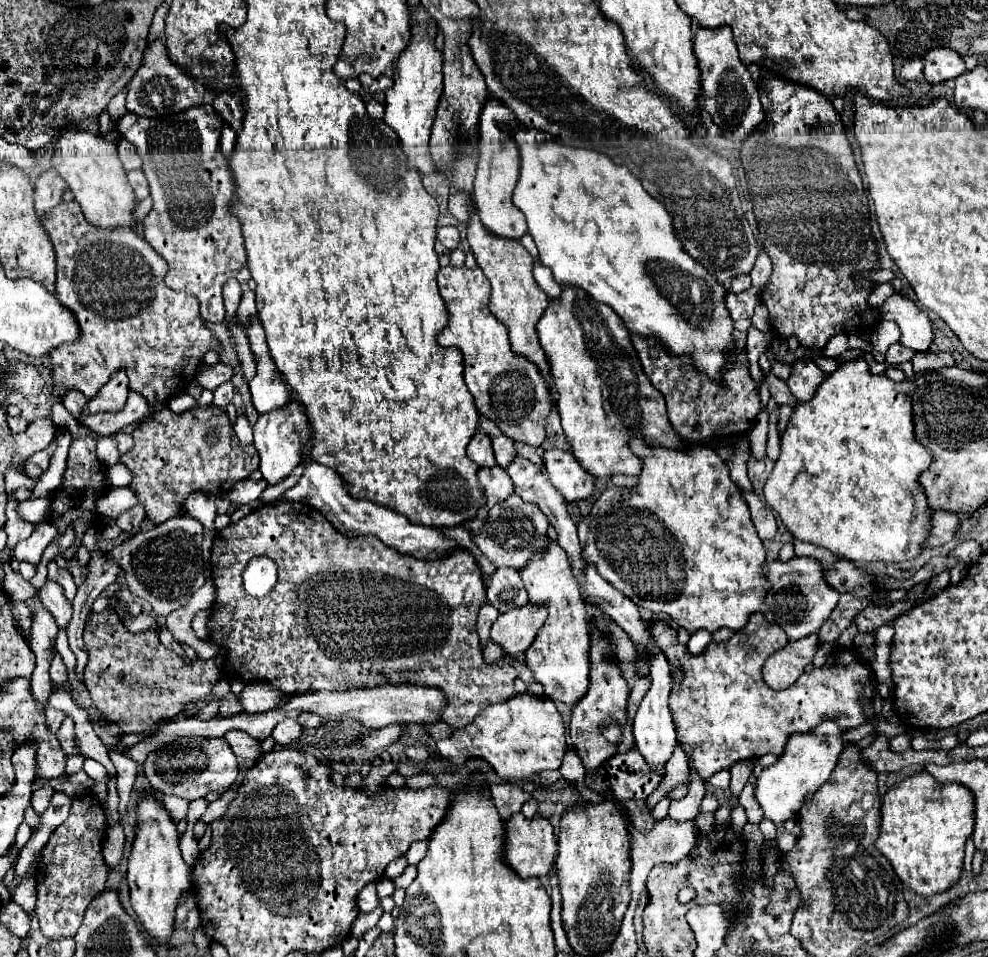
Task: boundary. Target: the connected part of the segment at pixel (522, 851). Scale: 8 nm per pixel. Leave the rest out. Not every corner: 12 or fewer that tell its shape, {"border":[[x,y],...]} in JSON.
{"border":[[507,820],[505,860],[521,878],[549,876],[557,854],[551,822]]}

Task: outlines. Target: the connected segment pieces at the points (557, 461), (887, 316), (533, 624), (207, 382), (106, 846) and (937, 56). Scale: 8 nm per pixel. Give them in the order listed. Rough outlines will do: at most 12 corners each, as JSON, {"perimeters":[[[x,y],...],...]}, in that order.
{"perimeters":[[[567,450],[543,454],[551,484],[567,502],[593,496],[595,476]],[[901,292],[881,308],[883,320],[901,328],[901,344],[917,352],[931,346],[927,314]],[[533,604],[505,612],[491,640],[519,656],[533,644],[547,610]],[[229,364],[201,366],[195,382],[215,390],[233,376]],[[115,826],[103,840],[103,856],[117,866],[123,856],[123,828]],[[933,48],[923,58],[929,84],[965,72],[951,48]]]}

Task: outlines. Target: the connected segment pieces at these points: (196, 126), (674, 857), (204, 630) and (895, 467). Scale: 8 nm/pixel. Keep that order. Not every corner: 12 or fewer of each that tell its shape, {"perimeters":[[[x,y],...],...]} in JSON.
{"perimeters":[[[211,104],[125,112],[153,210],[143,238],[165,284],[225,320],[245,266],[235,184]],[[663,818],[651,832],[631,826],[631,904],[655,864],[677,864],[695,848],[693,820]],[[201,610],[193,618],[193,630],[199,638],[209,638],[211,610]],[[841,364],[765,484],[797,540],[919,556],[909,382]]]}

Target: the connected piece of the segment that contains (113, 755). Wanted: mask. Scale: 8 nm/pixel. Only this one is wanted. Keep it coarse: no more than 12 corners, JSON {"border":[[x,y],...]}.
{"border":[[109,746],[109,758],[117,770],[119,810],[125,814],[137,762],[121,756]]}

